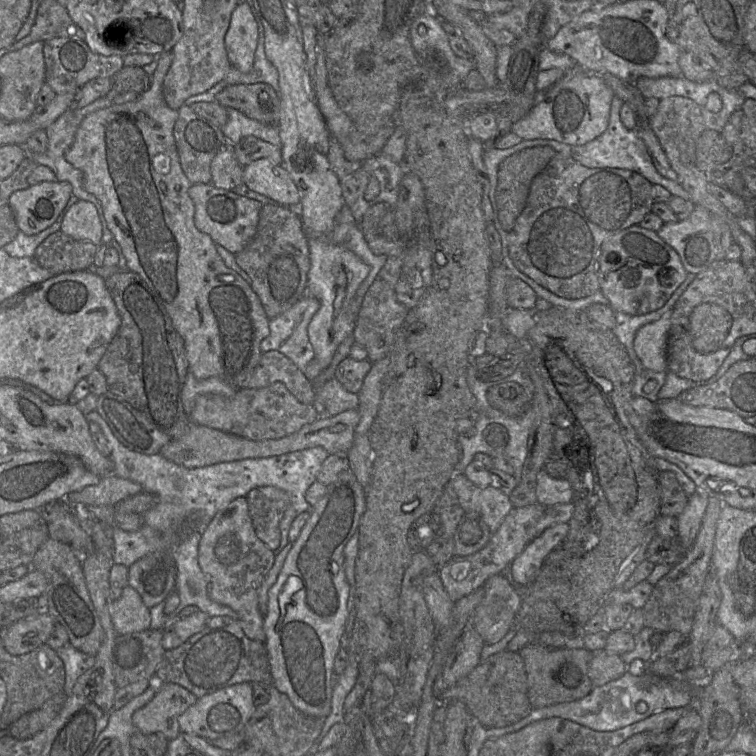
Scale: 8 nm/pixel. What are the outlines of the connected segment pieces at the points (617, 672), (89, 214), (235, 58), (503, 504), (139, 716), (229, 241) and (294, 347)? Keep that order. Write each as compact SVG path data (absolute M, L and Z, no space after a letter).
M604 650L592 652L588 676L593 687L603 686L620 678L626 672L627 665L621 660L620 655L607 653Z
M77 200L63 217L60 231L65 235L81 242L101 244L102 227L94 204Z
M248 3L232 12L224 43L232 67L243 73L251 70L257 45L257 23Z
M455 473L447 485L452 488L464 513L478 513L491 534L513 508L507 493L493 486L479 487L463 473Z
M157 683L157 692L152 700L133 715L135 731L143 734L161 734L168 740L174 740L180 734L179 716L190 706L197 702L198 698L186 688L175 683Z
M192 184L188 195L194 203L196 228L209 235L217 245L233 254L240 252L254 237L262 204L258 201L208 184Z
M306 294L288 310L271 319L269 322L269 334L260 343L261 353L277 351L292 361L299 370L304 370L306 365L315 358L308 337L308 325L319 307L319 300Z

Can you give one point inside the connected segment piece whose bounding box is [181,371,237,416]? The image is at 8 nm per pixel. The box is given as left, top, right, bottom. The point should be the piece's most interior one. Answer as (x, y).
(192, 388)

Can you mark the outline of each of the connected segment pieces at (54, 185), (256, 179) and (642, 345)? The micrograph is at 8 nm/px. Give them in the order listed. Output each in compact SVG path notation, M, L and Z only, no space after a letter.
M46 181L14 192L8 205L19 231L35 235L51 226L72 195L72 186L64 181Z
M267 158L257 159L243 167L243 184L279 205L298 208L299 192L296 185L282 165L276 165Z
M671 311L660 319L645 324L635 334L633 349L644 369L666 372L665 350L670 327Z

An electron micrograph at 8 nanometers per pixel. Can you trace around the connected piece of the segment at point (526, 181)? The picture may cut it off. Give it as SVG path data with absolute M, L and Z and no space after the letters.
M534 146L518 151L500 163L495 201L497 206L497 219L505 231L509 232L513 229L518 216L524 209L533 178L546 167L555 154L556 152L549 146Z

